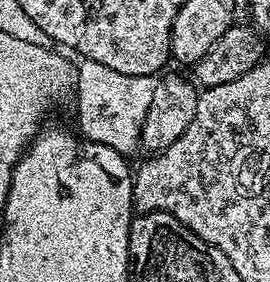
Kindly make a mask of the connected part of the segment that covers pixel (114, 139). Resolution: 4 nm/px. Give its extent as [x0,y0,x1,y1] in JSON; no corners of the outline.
[75,59,158,156]

